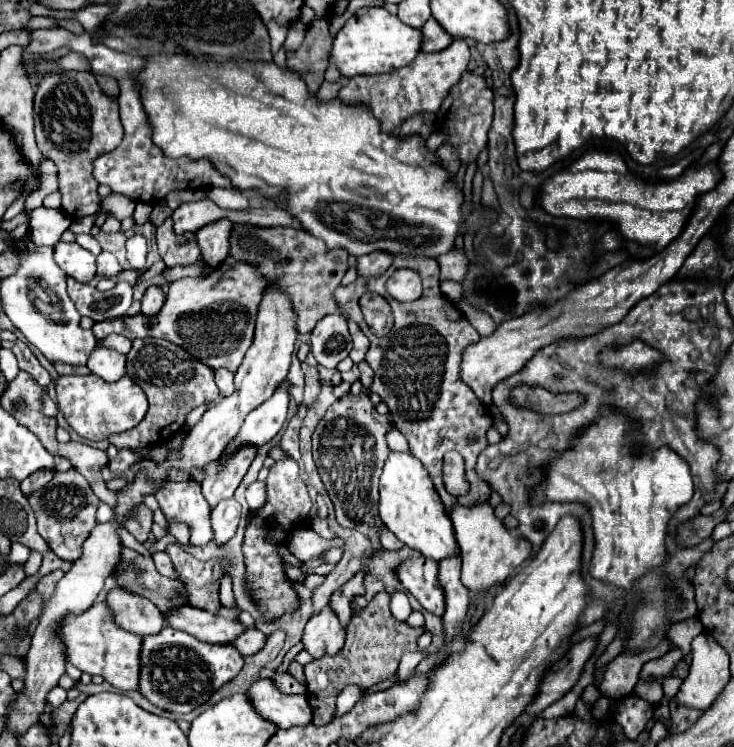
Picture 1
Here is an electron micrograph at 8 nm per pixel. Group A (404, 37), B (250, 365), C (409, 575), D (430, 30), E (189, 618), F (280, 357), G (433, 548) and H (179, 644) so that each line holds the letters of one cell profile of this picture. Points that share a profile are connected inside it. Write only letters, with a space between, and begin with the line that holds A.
A
B F
C
D
E
G
H

